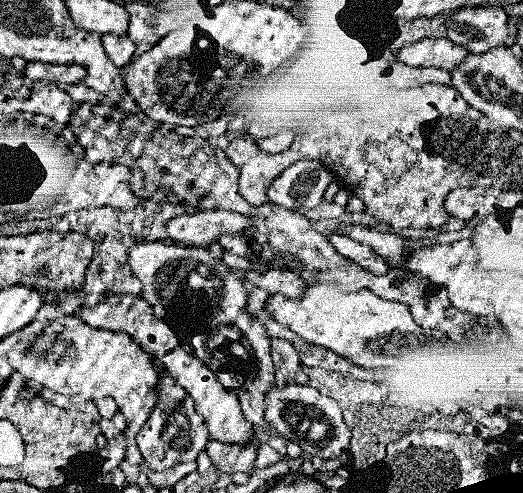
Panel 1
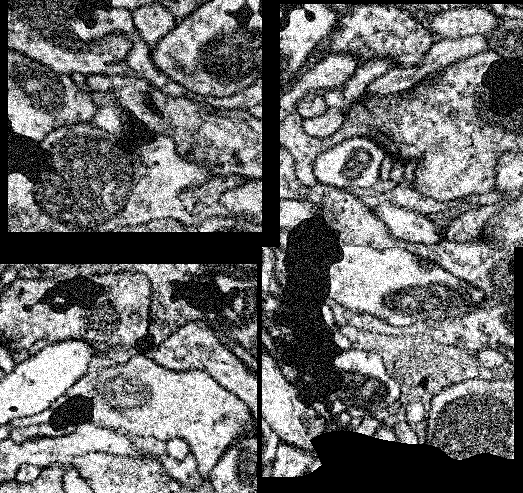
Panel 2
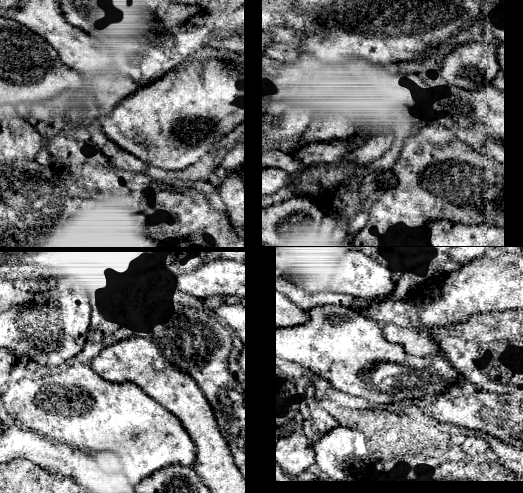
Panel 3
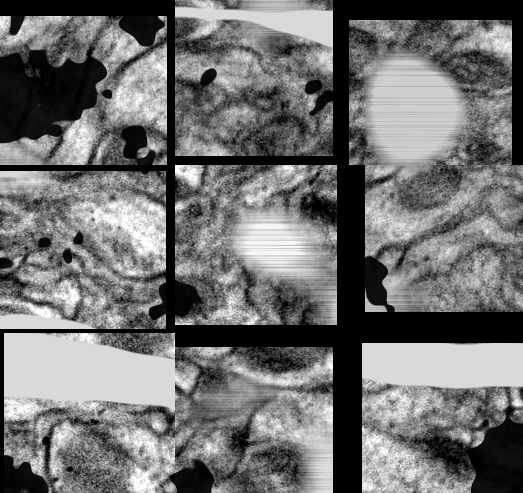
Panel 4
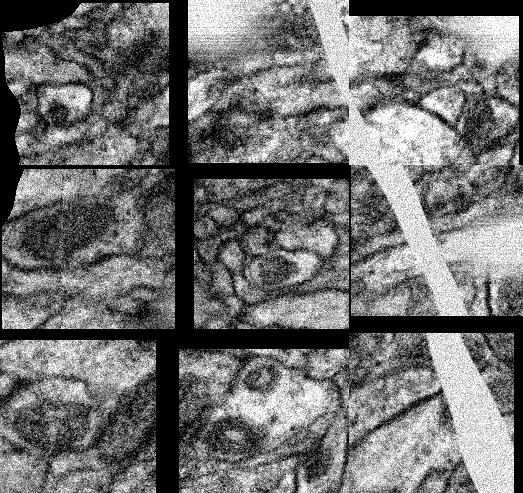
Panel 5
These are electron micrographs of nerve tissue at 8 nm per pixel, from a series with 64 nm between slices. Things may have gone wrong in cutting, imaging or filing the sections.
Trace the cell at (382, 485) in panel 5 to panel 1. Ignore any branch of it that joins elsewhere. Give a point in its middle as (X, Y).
(67, 355)

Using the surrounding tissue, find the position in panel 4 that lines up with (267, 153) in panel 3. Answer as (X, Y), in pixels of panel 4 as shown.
(34, 252)

